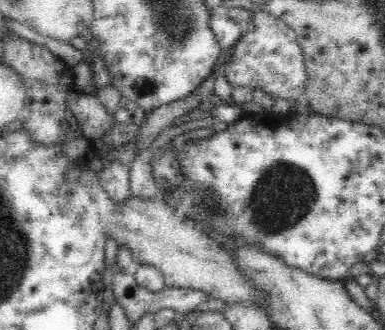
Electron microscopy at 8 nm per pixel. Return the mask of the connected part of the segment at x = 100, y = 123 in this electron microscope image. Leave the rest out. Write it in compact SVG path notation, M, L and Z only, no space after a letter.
M72 89L67 93L65 103L76 117L87 140L99 140L107 131L111 131L114 122L97 97L91 94L75 93L75 89Z

